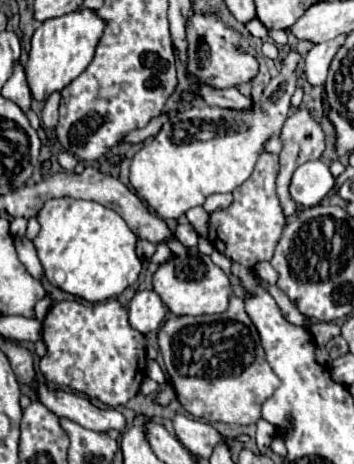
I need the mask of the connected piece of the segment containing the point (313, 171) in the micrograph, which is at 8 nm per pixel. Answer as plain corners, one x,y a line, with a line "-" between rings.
312,160
296,168
290,182
290,196
302,208
318,206
334,188
336,178
322,160

